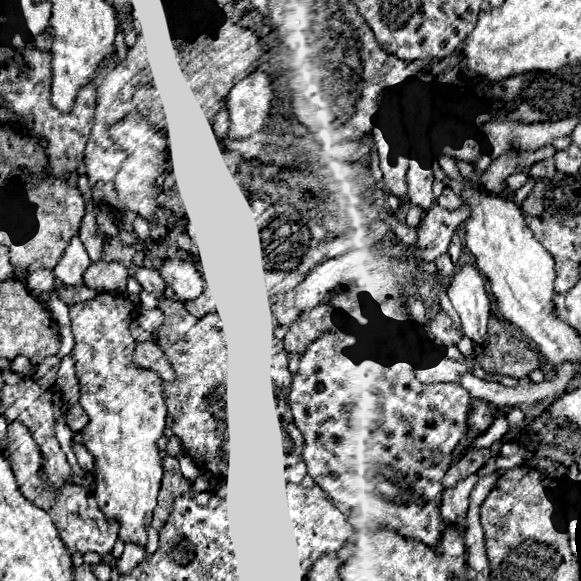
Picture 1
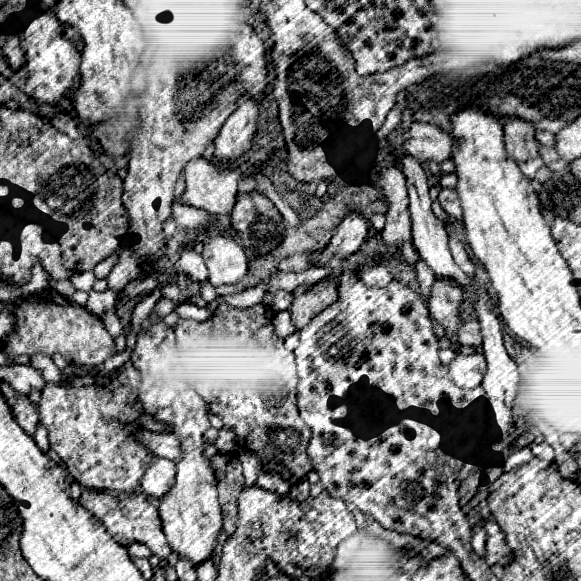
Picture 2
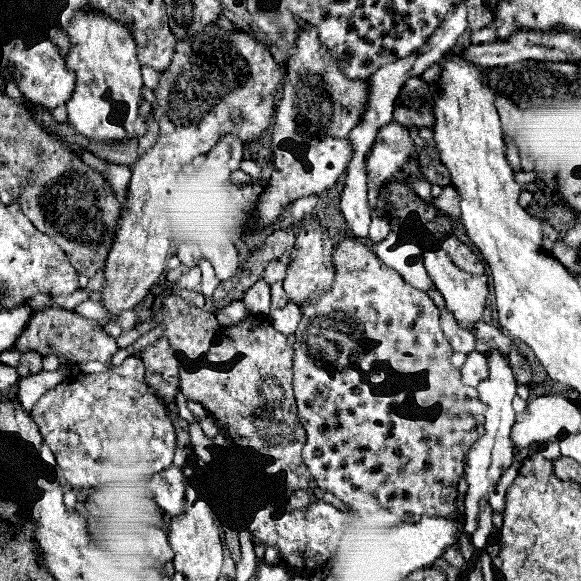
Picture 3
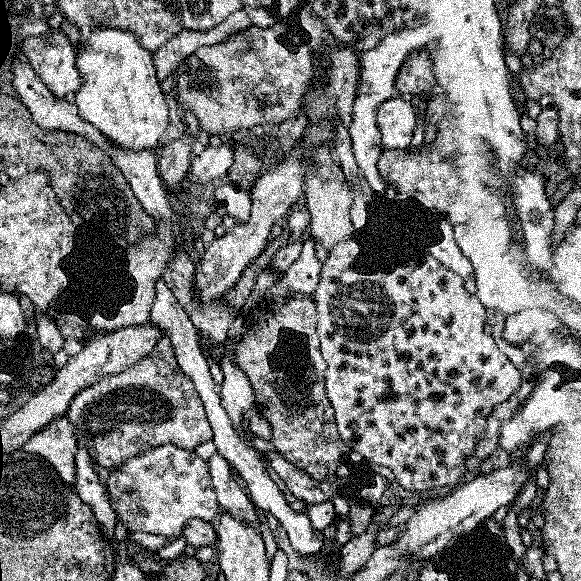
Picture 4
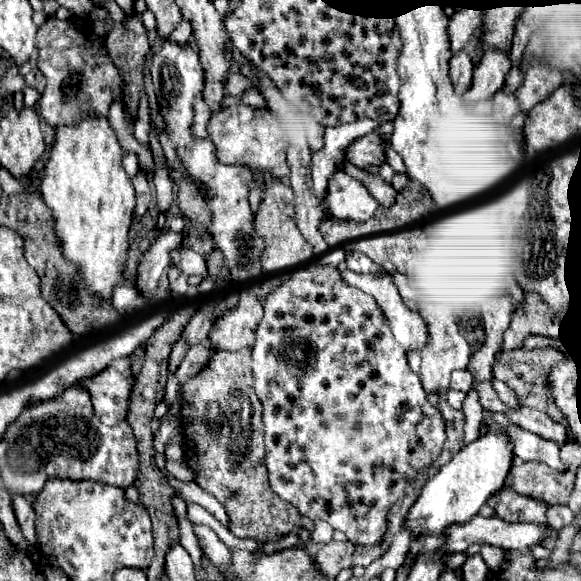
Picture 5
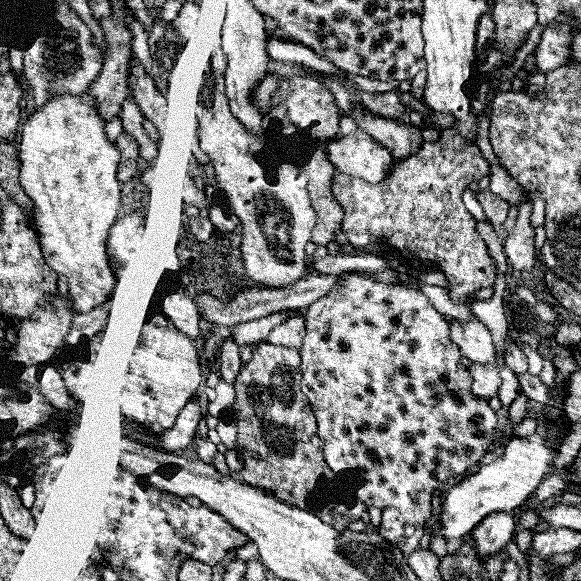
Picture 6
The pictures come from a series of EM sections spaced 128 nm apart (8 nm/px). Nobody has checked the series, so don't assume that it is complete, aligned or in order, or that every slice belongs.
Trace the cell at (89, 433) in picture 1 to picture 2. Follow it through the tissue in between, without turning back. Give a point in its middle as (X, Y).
(191, 517)

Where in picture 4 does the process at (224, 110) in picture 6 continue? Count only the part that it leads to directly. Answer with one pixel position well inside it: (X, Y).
(206, 1)

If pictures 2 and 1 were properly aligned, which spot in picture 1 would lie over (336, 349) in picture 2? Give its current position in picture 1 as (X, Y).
(329, 354)

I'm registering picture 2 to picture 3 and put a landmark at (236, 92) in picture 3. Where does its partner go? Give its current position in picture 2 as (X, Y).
(236, 92)

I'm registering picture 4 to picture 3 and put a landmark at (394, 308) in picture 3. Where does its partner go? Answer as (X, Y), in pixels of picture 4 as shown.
(422, 274)

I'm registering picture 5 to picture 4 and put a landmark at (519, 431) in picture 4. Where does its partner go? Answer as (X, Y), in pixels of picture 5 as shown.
(455, 491)

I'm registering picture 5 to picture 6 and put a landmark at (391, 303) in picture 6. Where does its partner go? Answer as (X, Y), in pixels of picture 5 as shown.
(344, 315)

